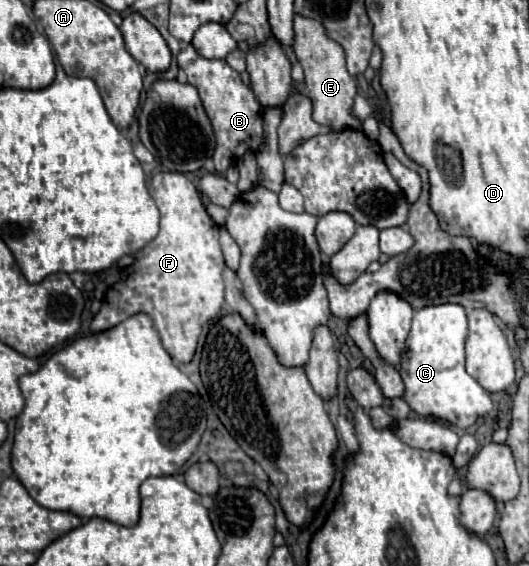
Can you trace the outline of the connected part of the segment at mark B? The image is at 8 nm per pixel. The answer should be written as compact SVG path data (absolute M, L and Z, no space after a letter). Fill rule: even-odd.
M189 44L185 50L177 54L179 68L187 74L187 82L199 90L203 108L213 124L215 134L215 152L213 162L217 172L225 172L229 166L235 164L245 152L257 150L263 138L263 108L251 88L243 84L237 70L233 70L225 60L207 60L197 54L197 50Z

